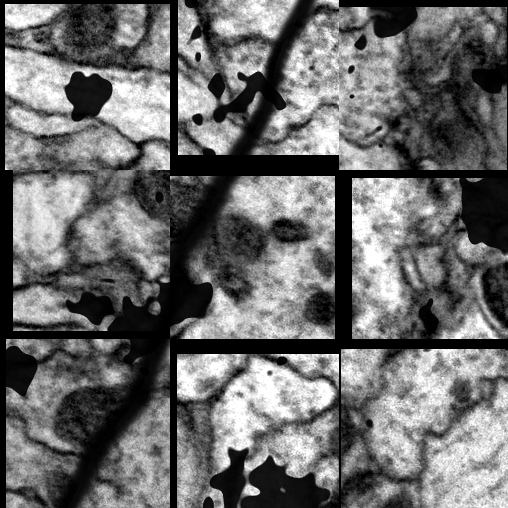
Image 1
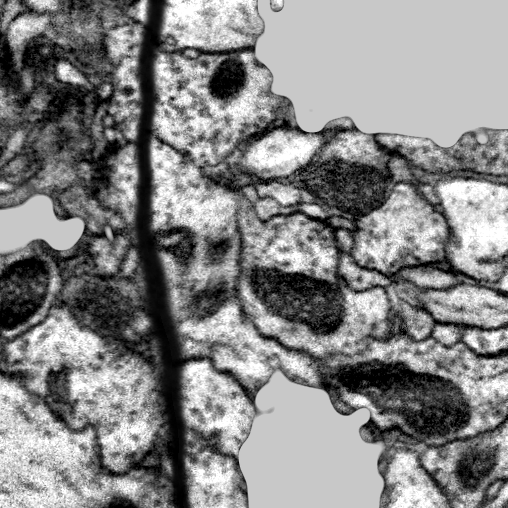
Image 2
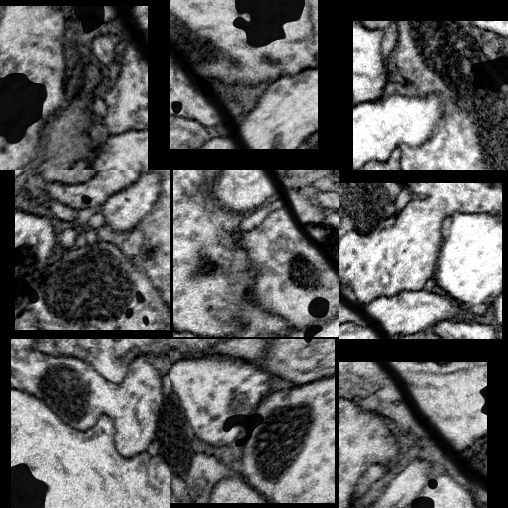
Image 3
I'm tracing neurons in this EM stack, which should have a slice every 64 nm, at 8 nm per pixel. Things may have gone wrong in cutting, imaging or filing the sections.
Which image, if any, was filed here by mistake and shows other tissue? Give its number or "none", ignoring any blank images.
none

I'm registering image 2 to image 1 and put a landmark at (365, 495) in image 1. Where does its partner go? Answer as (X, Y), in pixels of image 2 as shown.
(151, 491)

